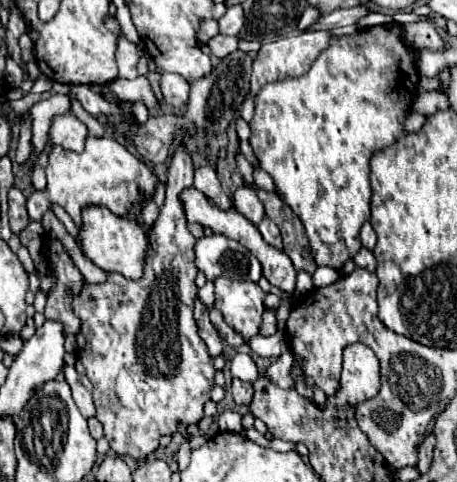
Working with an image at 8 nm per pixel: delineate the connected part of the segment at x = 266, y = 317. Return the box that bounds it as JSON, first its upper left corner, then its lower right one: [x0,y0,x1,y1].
[260,309,278,337]

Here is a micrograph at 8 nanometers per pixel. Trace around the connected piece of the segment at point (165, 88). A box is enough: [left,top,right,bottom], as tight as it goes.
[162,73,190,109]

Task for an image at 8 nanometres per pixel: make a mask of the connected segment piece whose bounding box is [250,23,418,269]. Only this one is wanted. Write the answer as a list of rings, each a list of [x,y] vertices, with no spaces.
[[[394,23],[370,27],[356,35],[334,37],[306,75],[268,83],[258,91],[254,119],[250,121],[250,145],[260,167],[272,175],[278,195],[304,223],[318,265],[342,269],[344,261],[354,257],[362,247],[358,239],[360,227],[370,219],[370,155],[404,135],[402,119],[416,95],[416,81],[414,53],[402,43],[400,25]]]

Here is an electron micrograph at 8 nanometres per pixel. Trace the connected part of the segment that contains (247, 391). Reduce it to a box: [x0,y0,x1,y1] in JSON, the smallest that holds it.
[232,379,254,405]

